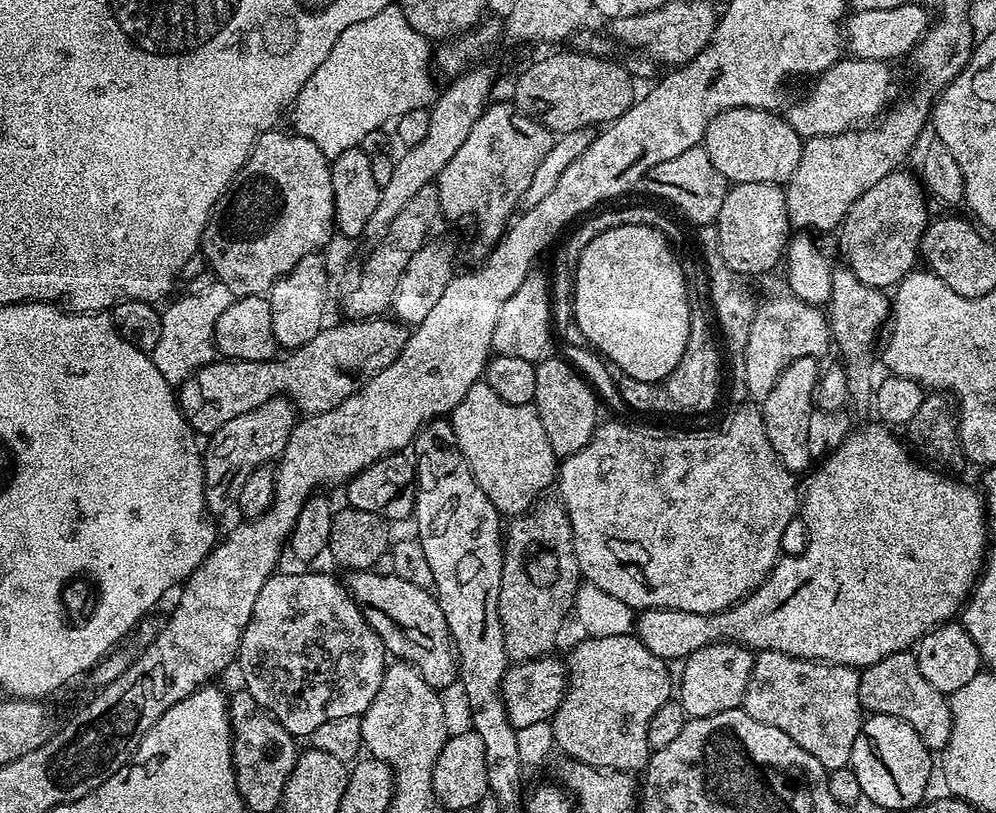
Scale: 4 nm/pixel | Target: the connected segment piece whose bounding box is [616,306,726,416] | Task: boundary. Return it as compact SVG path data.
M699 306L693 307L690 314L690 334L686 342L686 350L682 354L682 358L678 362L678 366L674 366L674 370L670 370L670 374L665 380L657 380L655 384L643 384L641 380L635 380L629 376L617 375L616 388L620 391L620 396L633 408L636 412L665 412L668 416L700 416L703 412L708 412L716 403L719 402L720 396L722 400L722 384L720 388L720 379L725 379L726 372L720 369L720 356L722 357L722 348L718 343L717 337L714 335L713 325L704 317L704 312Z

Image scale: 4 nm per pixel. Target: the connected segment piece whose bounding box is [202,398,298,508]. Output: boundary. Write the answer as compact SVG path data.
M277 398L246 414L238 414L238 418L230 418L230 422L207 437L206 447L202 452L205 501L216 508L226 507L228 500L235 501L242 486L246 486L246 478L250 478L256 468L271 465L283 452L297 419L298 412L292 401Z

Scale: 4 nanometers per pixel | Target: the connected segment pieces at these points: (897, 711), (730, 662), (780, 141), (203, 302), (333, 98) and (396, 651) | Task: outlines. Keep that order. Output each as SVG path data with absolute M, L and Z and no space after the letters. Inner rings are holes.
M911 651L895 652L882 662L874 662L860 672L858 686L860 704L868 714L890 714L894 718L902 718L906 726L914 726L914 734L922 738L929 750L943 749L952 733L952 715L948 705L948 696L934 690L926 678L922 678L922 670L918 670L918 662Z
M731 642L711 644L690 654L682 664L684 673L678 676L678 703L684 707L685 717L709 716L741 707L753 659L753 653L744 645Z
M731 108L722 110L706 126L702 146L714 162L714 170L732 184L770 182L783 185L794 174L802 154L802 137L790 130L783 115L767 108Z
M214 280L206 290L178 299L168 308L164 308L161 337L152 353L152 361L163 378L173 386L179 386L188 380L202 365L215 359L215 335L218 318L236 297L224 283Z
M389 2L385 8L378 10L378 14L374 14L374 18L354 22L346 26L346 30L342 30L326 62L322 62L322 66L318 66L314 74L310 74L306 86L302 86L298 94L294 105L295 131L310 138L310 142L314 142L318 150L322 150L329 162L336 160L338 154L359 148L366 134L381 131L387 120L388 123L395 121L396 117L406 114L406 110L418 110L431 105L438 95L438 87L432 81L433 69L430 65L433 60L434 48L430 41L418 34L418 30L414 30L410 22L406 22L406 14L402 14L399 3Z
M356 570L349 576L352 577L346 580L346 587L359 606L360 613L368 619L368 625L374 630L374 634L378 634L378 638L384 643L385 653L397 661L411 664L434 689L445 690L452 683L455 685L458 680L456 648L452 644L450 626L446 626L446 614L442 614L442 606L436 601L435 595L429 589L414 586L395 574L387 576L374 570Z

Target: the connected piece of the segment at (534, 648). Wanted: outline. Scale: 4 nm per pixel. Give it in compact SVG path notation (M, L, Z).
M541 499L532 505L527 512L515 517L507 525L503 537L504 561L502 562L502 586L498 590L498 614L502 622L504 649L509 661L523 662L536 660L553 651L556 639L564 628L564 619L570 616L576 602L576 592L580 589L582 577L578 558L574 554L574 538L570 518L559 499Z

